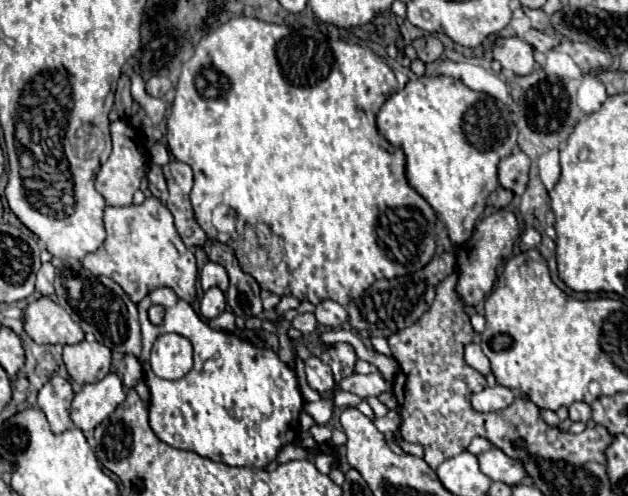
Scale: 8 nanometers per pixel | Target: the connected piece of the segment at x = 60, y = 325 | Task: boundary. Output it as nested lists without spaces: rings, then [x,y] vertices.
[[[38,298],[24,308],[24,330],[36,344],[78,344],[84,338],[82,328],[52,298]]]

